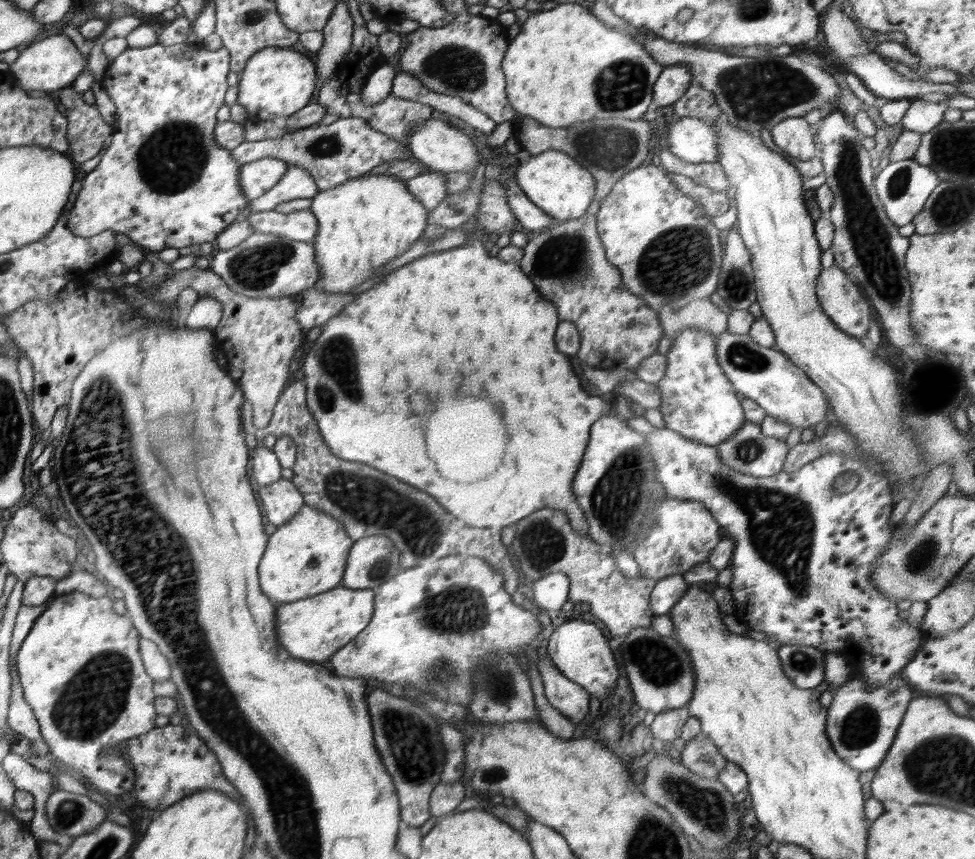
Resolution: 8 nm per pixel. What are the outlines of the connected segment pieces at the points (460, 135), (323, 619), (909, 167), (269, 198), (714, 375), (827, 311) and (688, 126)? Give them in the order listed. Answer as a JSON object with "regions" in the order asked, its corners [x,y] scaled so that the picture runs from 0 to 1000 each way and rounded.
{"regions":[[[[443,136],[421,153],[418,171],[424,177],[424,182],[437,194],[453,201],[486,200],[487,196],[492,191],[490,172],[485,166],[485,163],[474,154],[474,150],[465,147],[461,142]]],[[[345,683],[324,694],[284,703],[283,740],[297,764],[334,773],[339,764],[369,738],[384,712],[385,687]]],[[[929,185],[912,190],[901,205],[895,215],[901,231],[906,237],[910,253],[924,264],[934,260],[935,255],[948,242],[955,224],[965,213],[963,205],[953,193],[939,189],[939,185]]],[[[296,191],[293,203],[269,228],[256,233],[256,247],[282,244],[288,235],[295,235],[303,231],[318,231],[327,225],[321,205],[312,194]]],[[[702,382],[690,396],[683,416],[683,435],[674,445],[682,497],[717,517],[733,520],[753,508],[763,494],[764,482],[759,460],[736,426],[734,392],[714,382]]],[[[857,308],[848,313],[843,311],[838,324],[837,342],[845,366],[853,373],[857,382],[880,396],[889,391],[894,373],[894,356],[878,327],[873,325],[866,314]]],[[[697,136],[684,149],[683,175],[710,191],[736,189],[734,153],[718,139]]]]}

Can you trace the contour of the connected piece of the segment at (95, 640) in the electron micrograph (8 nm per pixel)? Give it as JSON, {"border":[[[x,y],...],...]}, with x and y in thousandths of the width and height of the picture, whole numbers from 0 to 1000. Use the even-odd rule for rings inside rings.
{"border":[[[72,689],[64,690],[63,693],[56,693],[55,698],[51,701],[48,709],[44,712],[45,717],[41,719],[41,726],[37,726],[37,731],[33,732],[33,740],[29,740],[29,745],[25,744],[25,754],[19,754],[18,761],[15,764],[15,775],[17,776],[17,785],[19,786],[19,795],[24,801],[25,815],[33,823],[36,835],[40,841],[42,856],[45,864],[50,868],[50,875],[55,882],[62,885],[71,895],[77,896],[79,901],[87,903],[92,912],[94,912],[95,919],[105,924],[115,924],[115,927],[128,927],[130,922],[138,920],[139,907],[137,894],[135,894],[134,886],[130,885],[127,875],[122,875],[122,871],[127,865],[142,859],[144,856],[151,854],[152,851],[160,847],[158,837],[162,832],[162,829],[158,829],[158,808],[156,808],[156,789],[150,782],[147,768],[143,760],[144,740],[139,736],[139,731],[135,729],[133,719],[125,717],[125,715],[119,715],[115,710],[115,694],[111,692],[104,695],[90,694],[85,689]]]}

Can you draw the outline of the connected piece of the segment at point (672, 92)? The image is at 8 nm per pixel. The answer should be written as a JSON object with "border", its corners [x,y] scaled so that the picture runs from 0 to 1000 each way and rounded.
{"border":[[[707,75],[681,78],[670,100],[669,128],[691,122],[711,95]]]}

